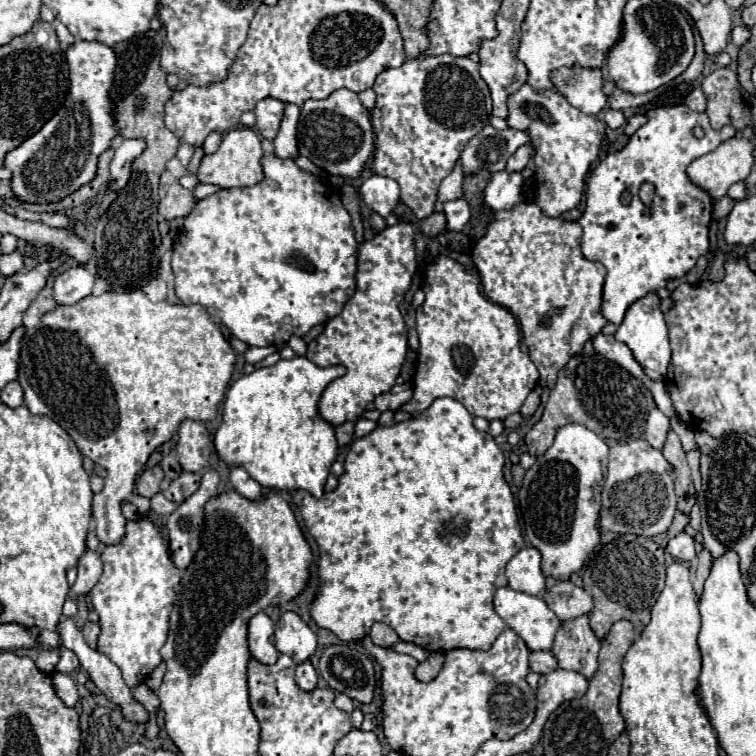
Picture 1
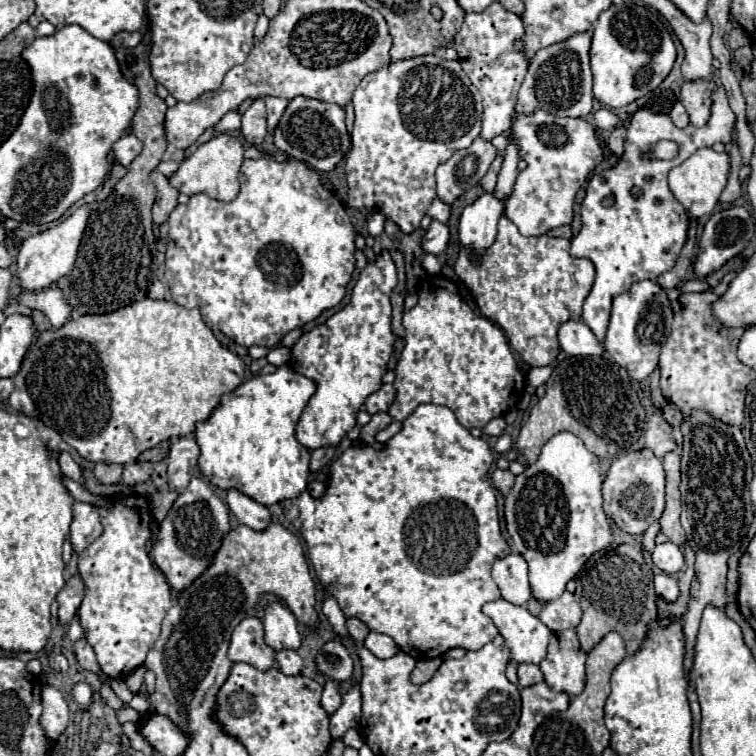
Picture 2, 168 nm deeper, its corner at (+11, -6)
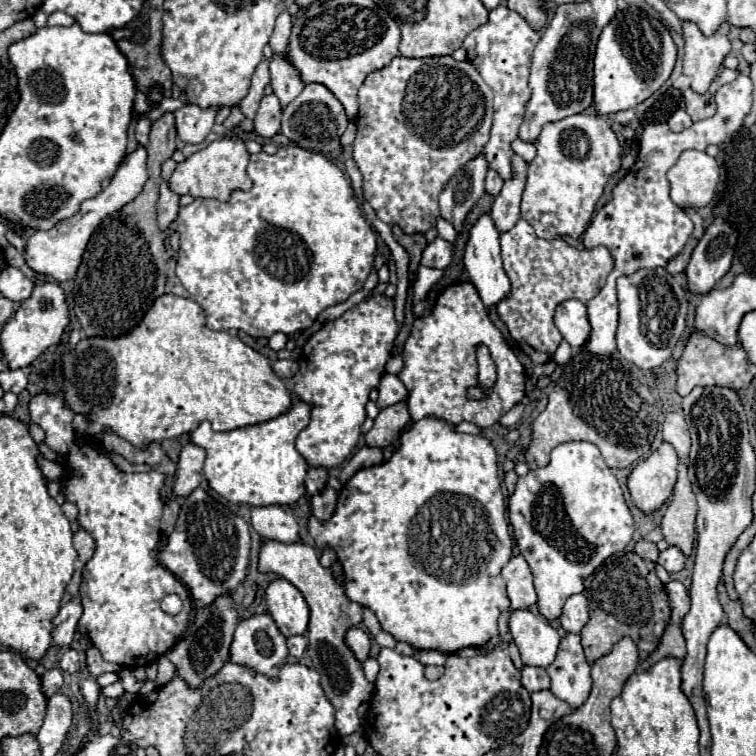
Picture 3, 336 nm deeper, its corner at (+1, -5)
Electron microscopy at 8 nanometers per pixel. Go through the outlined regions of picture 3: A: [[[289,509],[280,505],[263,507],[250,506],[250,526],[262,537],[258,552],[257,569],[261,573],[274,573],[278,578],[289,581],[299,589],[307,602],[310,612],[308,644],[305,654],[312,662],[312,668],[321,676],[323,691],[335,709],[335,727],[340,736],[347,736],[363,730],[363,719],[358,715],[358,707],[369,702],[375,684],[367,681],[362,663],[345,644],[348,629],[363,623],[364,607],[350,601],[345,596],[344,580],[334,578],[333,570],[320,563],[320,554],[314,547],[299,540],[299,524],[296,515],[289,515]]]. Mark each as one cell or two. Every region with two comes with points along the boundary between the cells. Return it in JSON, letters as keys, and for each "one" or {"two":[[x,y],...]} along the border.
{"A":{"two":[[262,540],[264,538],[280,540],[282,542],[300,540]]}}

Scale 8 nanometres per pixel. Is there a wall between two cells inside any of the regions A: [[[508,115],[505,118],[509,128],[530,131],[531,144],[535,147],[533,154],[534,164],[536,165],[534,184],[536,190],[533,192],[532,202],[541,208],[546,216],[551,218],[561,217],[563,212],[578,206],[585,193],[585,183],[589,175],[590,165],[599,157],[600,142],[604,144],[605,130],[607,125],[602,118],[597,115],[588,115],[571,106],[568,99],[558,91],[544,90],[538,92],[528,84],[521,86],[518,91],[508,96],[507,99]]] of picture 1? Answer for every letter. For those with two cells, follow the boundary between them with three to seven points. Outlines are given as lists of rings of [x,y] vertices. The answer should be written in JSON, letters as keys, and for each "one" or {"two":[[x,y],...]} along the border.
{"A":"one"}

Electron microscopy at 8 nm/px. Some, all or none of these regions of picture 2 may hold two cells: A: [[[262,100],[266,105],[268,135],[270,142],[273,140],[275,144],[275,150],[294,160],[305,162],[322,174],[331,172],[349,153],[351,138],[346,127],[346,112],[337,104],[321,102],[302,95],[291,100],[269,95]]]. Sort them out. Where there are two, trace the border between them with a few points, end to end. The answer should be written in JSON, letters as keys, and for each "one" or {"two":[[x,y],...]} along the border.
{"A":{"two":[[289,100],[272,134],[269,136]]}}

